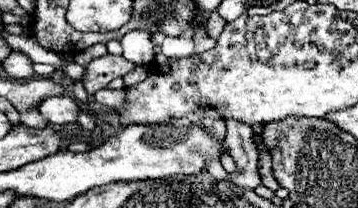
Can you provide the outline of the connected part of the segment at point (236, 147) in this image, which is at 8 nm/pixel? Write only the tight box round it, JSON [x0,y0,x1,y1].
[227,120,261,188]

